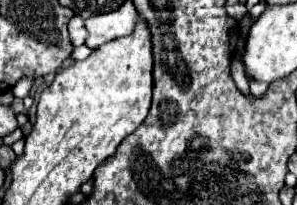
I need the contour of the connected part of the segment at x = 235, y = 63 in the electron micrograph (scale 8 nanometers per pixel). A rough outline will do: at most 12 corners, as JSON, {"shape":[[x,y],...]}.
{"shape":[[233,57],[231,75],[237,88],[249,95],[243,63]]}

